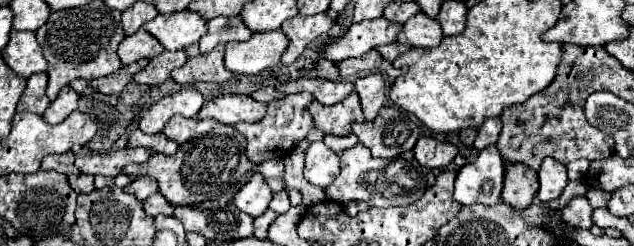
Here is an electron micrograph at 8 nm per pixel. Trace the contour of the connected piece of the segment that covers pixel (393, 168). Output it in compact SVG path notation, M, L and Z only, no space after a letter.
M352 146L342 152L342 172L338 178L326 188L326 198L334 202L348 202L358 200L366 202L368 206L376 208L390 208L390 206L410 206L412 202L420 200L424 196L428 170L422 168L412 152L404 152L388 162L380 158L372 158L370 150L366 146Z

